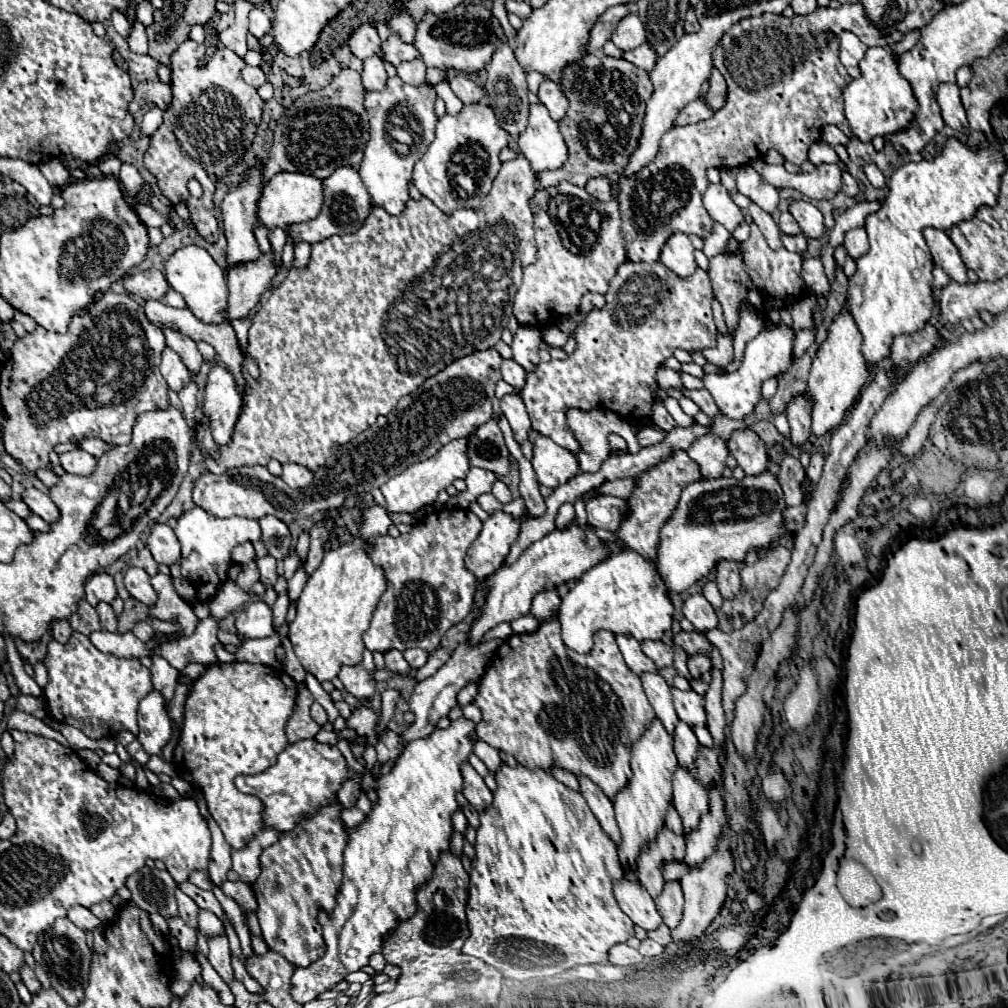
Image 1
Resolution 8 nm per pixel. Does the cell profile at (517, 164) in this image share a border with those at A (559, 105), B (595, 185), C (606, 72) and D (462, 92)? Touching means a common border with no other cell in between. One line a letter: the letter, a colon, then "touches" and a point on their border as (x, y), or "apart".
A: apart
B: apart
C: touches (535, 180)
D: apart

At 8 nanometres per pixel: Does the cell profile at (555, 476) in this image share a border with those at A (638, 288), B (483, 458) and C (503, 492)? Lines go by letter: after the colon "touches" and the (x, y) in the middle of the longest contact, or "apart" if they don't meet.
A: touches (555, 442)
B: apart
C: apart

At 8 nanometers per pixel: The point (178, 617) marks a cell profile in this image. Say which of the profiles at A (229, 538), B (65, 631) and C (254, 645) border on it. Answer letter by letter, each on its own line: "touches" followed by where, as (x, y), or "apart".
A: touches (177, 591)
B: apart
C: apart

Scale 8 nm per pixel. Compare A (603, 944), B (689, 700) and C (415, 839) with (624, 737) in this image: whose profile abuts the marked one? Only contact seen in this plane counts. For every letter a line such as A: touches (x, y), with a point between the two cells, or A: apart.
A: touches (532, 768)
B: apart
C: touches (475, 730)

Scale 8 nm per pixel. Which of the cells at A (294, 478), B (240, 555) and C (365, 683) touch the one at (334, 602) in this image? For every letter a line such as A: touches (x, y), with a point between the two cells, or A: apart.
A: apart
B: apart
C: touches (347, 664)

